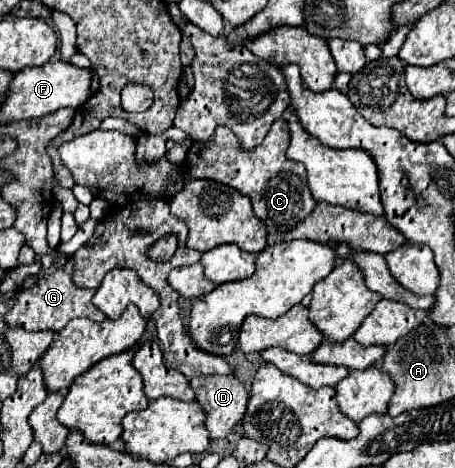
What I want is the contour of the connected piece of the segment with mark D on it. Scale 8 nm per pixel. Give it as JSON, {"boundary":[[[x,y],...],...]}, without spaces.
{"boundary":[[[197,377],[191,381],[197,401],[207,411],[207,429],[211,439],[227,437],[241,417],[249,395],[237,377]]]}

